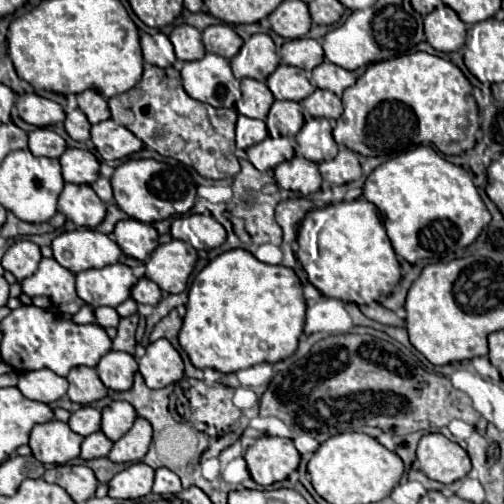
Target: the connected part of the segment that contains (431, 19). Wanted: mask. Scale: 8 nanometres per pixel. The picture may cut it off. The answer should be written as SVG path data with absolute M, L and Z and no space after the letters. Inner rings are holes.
M439 6L424 18L424 33L427 42L437 52L457 52L465 44L467 26L461 22L455 10Z

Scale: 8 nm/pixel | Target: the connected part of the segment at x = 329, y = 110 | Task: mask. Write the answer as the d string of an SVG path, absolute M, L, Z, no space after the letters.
M317 88L309 98L305 98L301 102L301 106L311 114L311 116L319 116L319 118L339 118L343 114L343 104L341 98L335 96L329 90L321 90Z

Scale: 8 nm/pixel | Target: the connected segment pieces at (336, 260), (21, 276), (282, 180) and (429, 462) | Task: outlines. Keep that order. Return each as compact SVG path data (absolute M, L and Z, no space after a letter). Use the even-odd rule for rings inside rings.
M364 196L325 208L309 210L297 236L297 258L309 282L329 298L353 304L371 304L389 296L401 278L401 268L375 204Z
M19 240L13 246L9 246L9 250L5 252L3 268L21 282L37 270L39 260L41 260L39 246L29 240Z
M295 156L293 160L287 160L275 168L275 182L277 182L277 186L281 186L285 190L301 192L307 196L307 194L319 190L321 174L319 174L315 162Z
M425 434L419 440L417 462L427 478L443 484L461 480L471 470L467 452L443 434Z

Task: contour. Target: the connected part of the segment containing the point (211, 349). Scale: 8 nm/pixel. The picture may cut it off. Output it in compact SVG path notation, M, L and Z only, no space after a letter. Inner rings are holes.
M235 248L211 260L193 280L189 288L187 314L179 332L179 344L189 354L193 366L213 368L219 372L237 372L261 362L279 362L297 350L305 324L305 298L297 274L287 266L271 266L259 262L251 252Z

